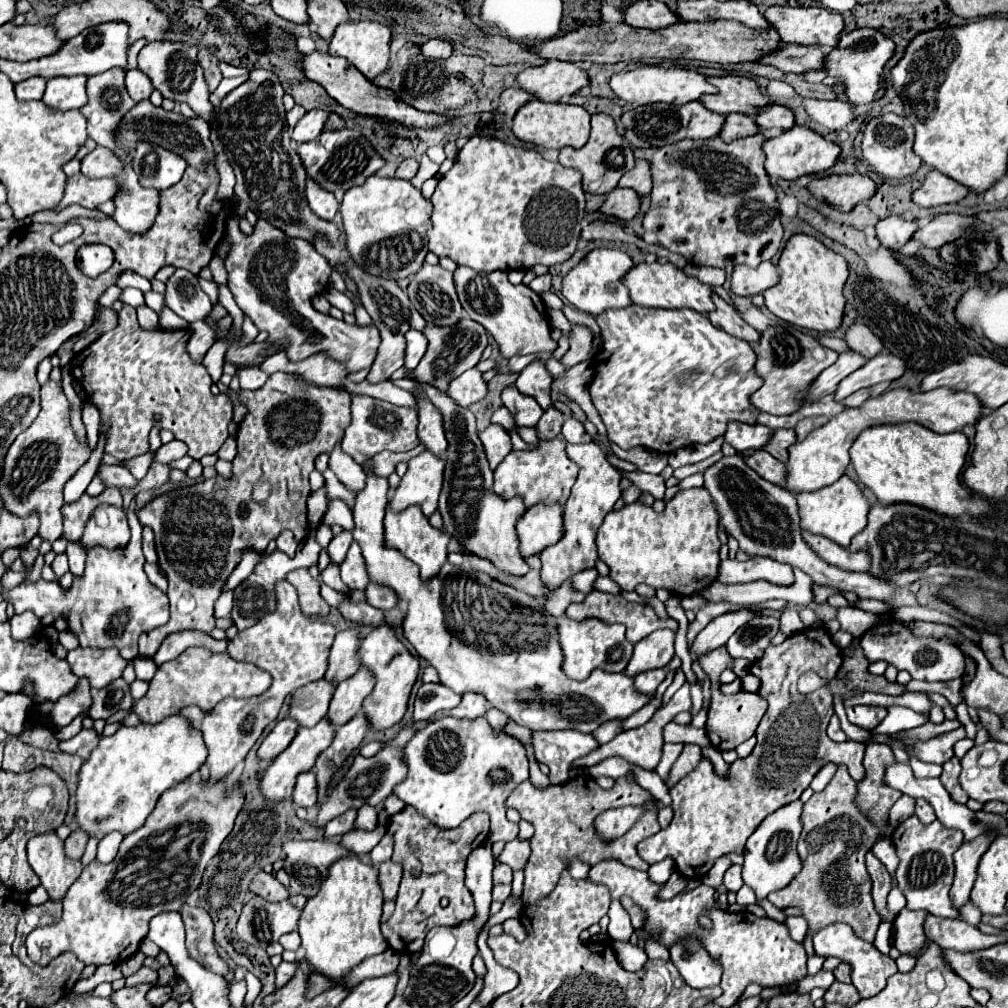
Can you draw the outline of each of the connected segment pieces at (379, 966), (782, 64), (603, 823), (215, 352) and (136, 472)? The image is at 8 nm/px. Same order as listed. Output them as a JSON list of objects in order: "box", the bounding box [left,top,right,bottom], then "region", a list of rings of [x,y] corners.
[{"box":[342,947,400,987],"region":[[[388,947],[384,953],[368,957],[368,959],[364,959],[364,963],[356,965],[356,967],[350,971],[350,975],[342,979],[342,983],[344,983],[346,987],[354,987],[356,983],[360,983],[360,981],[364,981],[364,979],[394,973],[398,968],[398,957],[400,957],[400,955]]]},{"box":[762,45,826,73],"region":[[[786,45],[784,49],[776,51],[776,55],[766,55],[762,63],[778,67],[786,73],[808,73],[824,69],[826,55],[820,47],[804,47],[804,45]]]},{"box":[596,807,644,841],"region":[[[622,807],[622,809],[610,809],[596,817],[596,831],[606,839],[612,841],[620,835],[624,835],[644,813],[642,807]]]},{"box":[202,340,228,384],"region":[[[216,340],[214,345],[206,353],[202,364],[211,375],[214,384],[218,383],[223,374],[224,355],[228,347],[228,342]]]},{"box":[125,451,155,480],"region":[[[149,451],[144,455],[125,462],[126,467],[137,480],[141,480],[147,474],[148,469],[152,465],[154,453],[155,451]]]}]

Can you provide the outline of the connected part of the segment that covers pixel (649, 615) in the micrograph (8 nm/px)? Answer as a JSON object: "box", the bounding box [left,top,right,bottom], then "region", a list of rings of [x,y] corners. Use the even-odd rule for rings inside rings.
{"box":[566,591,678,643],"region":[[[590,591],[582,603],[572,603],[566,609],[566,617],[576,621],[600,619],[604,623],[622,623],[626,625],[626,633],[632,643],[638,643],[656,629],[678,629],[678,623],[674,619],[660,619],[650,605],[628,603],[624,597],[608,595],[602,591]]]}

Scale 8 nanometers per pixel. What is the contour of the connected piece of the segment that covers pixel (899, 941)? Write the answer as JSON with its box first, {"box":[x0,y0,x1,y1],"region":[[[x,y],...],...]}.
{"box":[892,909,926,953],"region":[[[902,909],[894,921],[894,939],[892,945],[900,953],[912,953],[926,943],[926,935],[922,929],[926,911],[908,911]]]}

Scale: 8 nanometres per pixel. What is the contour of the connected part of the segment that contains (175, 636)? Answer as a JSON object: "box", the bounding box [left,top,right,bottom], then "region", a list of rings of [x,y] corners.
{"box":[152,631,226,665],"region":[[[180,631],[180,633],[172,633],[168,635],[168,639],[164,639],[164,643],[160,645],[160,651],[152,657],[152,661],[156,665],[162,665],[164,661],[176,659],[176,655],[180,655],[184,649],[194,647],[194,645],[202,645],[208,647],[210,651],[226,651],[226,639],[216,641],[212,637],[208,637],[206,633],[198,633],[198,631]]]}

